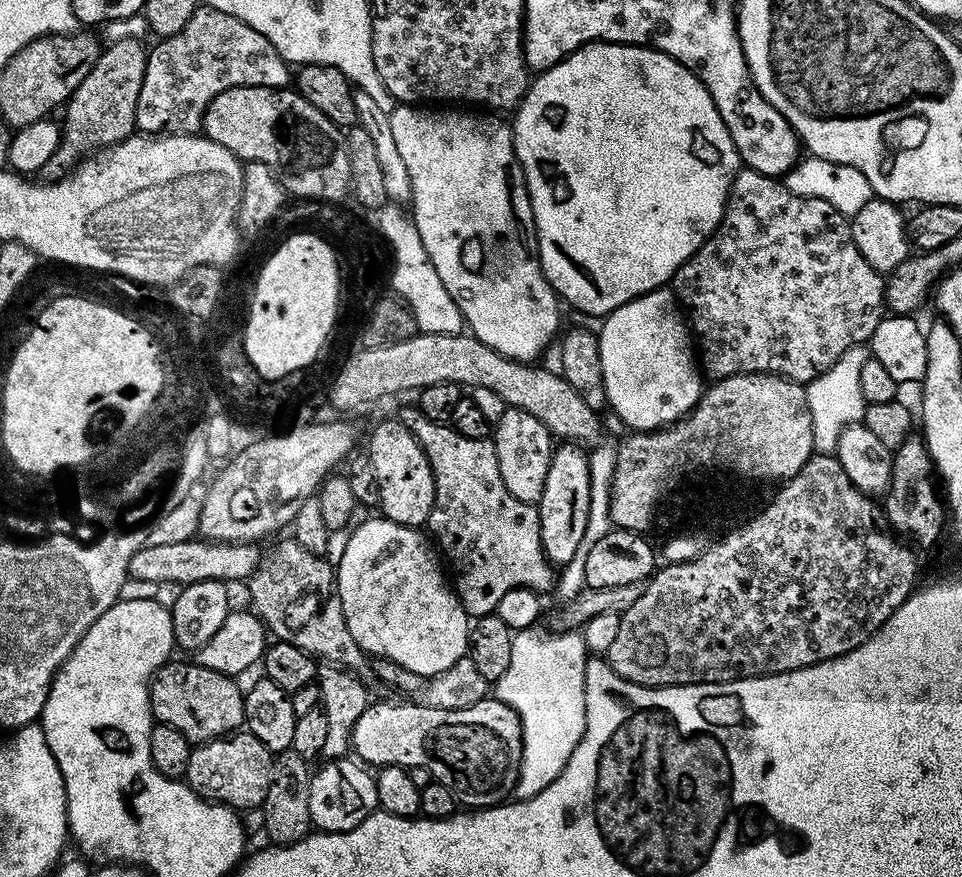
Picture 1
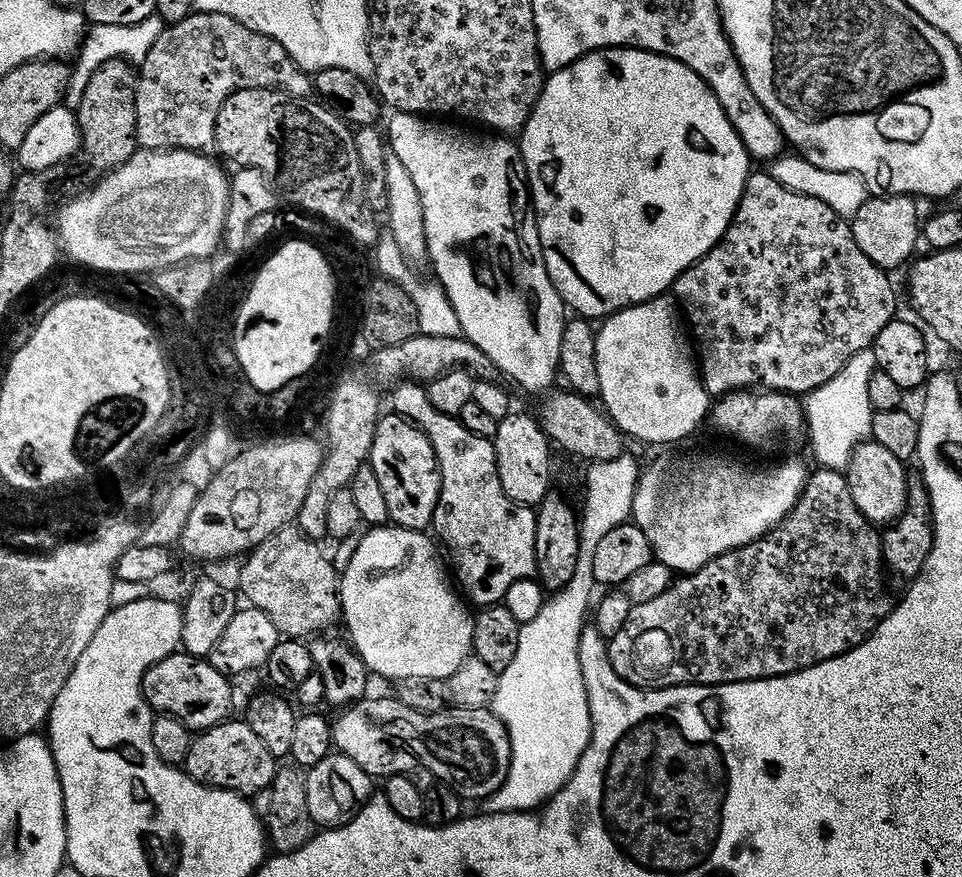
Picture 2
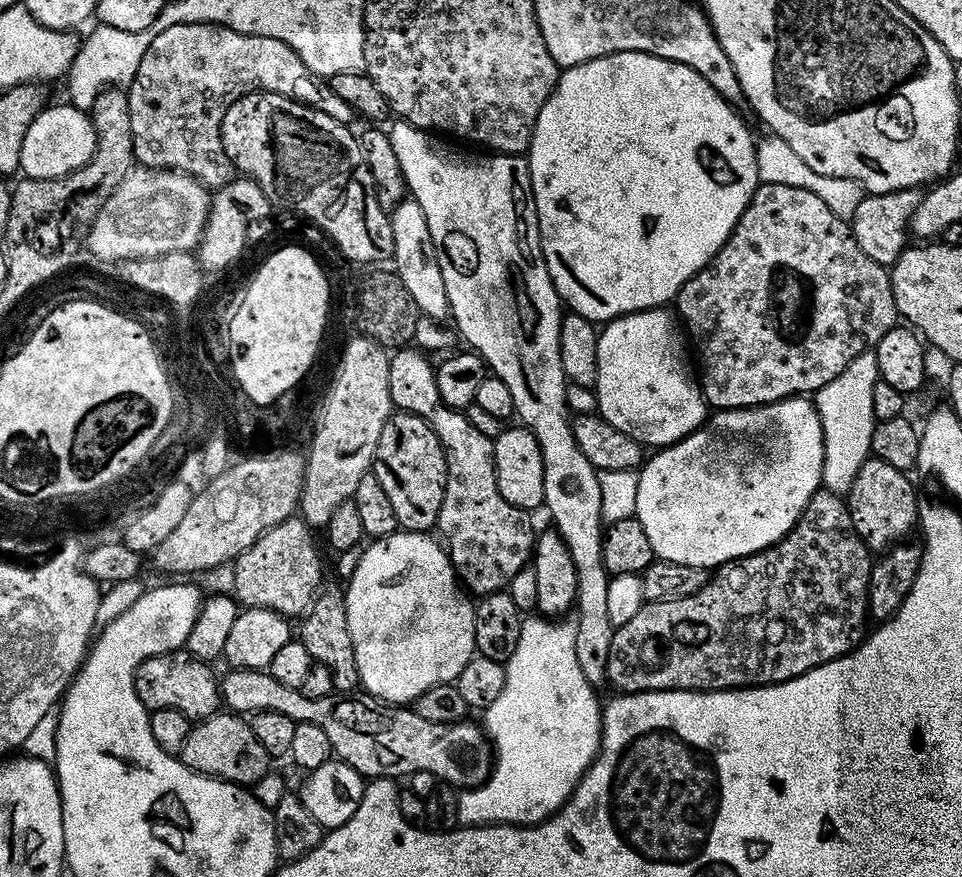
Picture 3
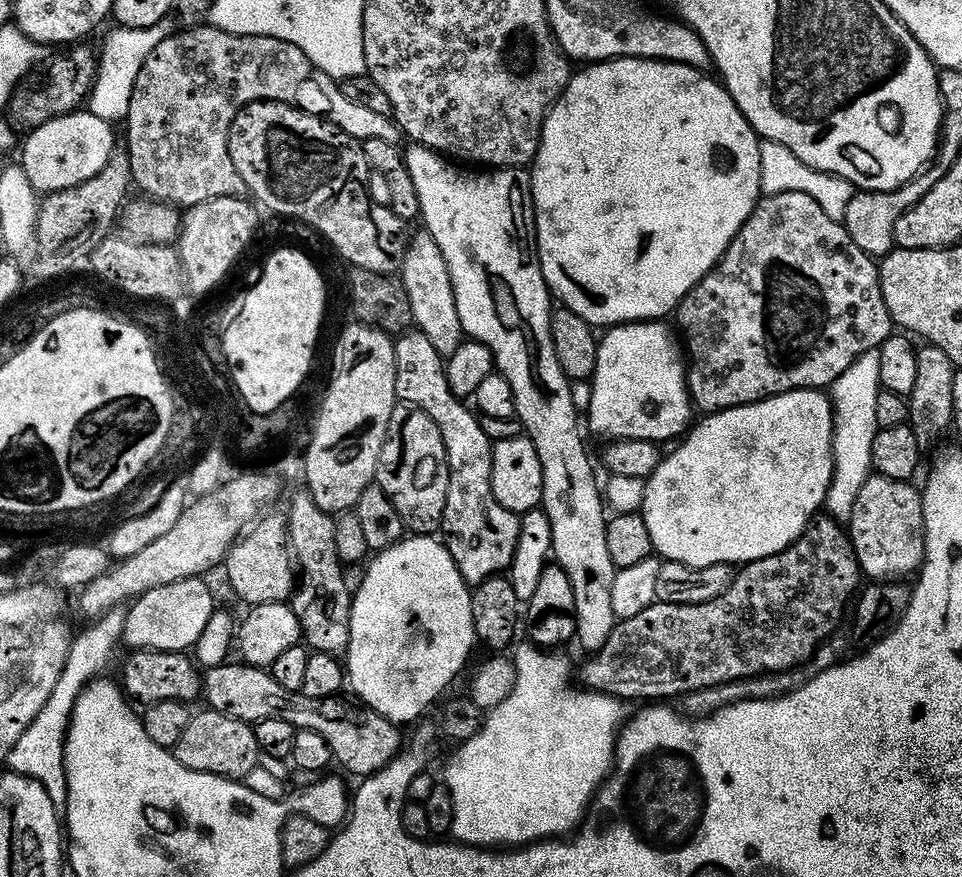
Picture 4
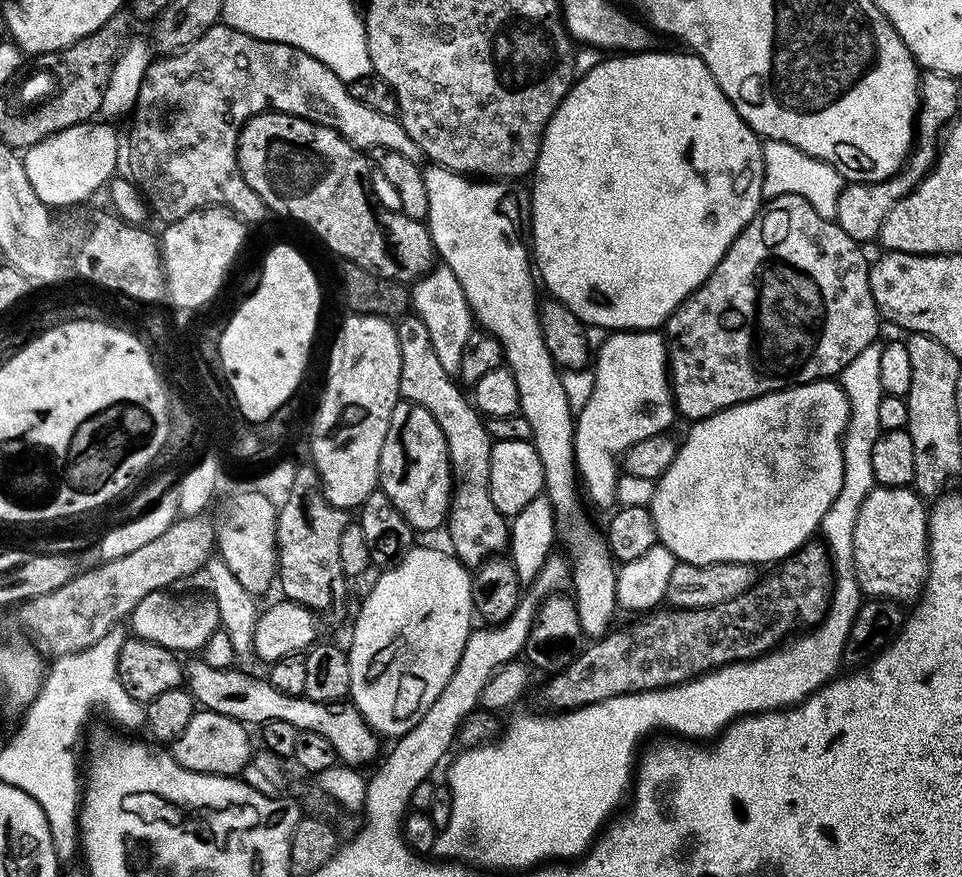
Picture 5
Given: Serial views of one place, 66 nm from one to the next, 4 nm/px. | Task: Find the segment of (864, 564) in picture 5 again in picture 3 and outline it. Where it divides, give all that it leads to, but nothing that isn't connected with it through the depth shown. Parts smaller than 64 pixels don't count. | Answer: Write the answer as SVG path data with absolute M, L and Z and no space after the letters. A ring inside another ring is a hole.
M869 458L858 470L850 491L846 496L848 513L856 527L856 532L863 538L873 553L880 554L903 541L904 536L918 524L918 492L907 480L901 469L890 466L885 460Z

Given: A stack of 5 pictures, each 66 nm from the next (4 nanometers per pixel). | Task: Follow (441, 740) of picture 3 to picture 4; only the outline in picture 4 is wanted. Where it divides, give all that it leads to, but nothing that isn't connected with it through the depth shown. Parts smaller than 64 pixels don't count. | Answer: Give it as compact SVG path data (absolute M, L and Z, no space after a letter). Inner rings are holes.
M225 662L203 669L202 696L208 699L207 707L211 711L249 722L262 718L282 718L282 722L290 722L296 729L315 730L326 738L333 761L337 765L340 763L346 771L353 772L356 778L380 771L401 751L399 730L386 717L368 708L359 708L355 699L343 700L340 694L306 698L306 694L286 690L286 686L274 682L271 671L243 662L232 663Z

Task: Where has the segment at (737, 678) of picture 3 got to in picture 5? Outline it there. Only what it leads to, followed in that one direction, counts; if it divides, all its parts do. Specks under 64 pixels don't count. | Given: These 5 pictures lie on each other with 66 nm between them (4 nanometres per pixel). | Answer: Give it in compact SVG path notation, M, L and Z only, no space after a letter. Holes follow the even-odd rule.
M809 542L802 545L797 552L779 561L772 570L769 576L761 575L754 587L730 602L722 602L709 608L672 608L667 610L668 612L660 610L647 618L637 619L640 621L629 628L617 627L593 639L584 651L577 654L574 662L570 662L570 666L545 679L548 681L536 692L536 704L540 707L537 709L548 714L570 712L573 708L585 708L622 694L685 684L704 672L712 672L727 664L737 664L743 660L764 656L785 643L801 626L815 626L828 615L828 604L832 600L834 569L832 557L823 543Z

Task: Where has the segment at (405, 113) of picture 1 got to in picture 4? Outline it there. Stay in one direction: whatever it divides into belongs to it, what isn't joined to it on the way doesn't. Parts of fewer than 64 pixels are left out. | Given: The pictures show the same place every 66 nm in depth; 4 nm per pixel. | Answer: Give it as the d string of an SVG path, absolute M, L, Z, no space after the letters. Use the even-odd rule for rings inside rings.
M412 142L407 146L409 148L404 152L404 161L410 170L410 178L414 181L414 190L418 190L419 219L424 220L423 227L432 235L434 242L438 242L442 258L446 258L446 270L450 274L454 290L460 327L471 339L490 346L495 367L506 378L506 382L510 382L510 390L514 390L515 419L519 420L528 439L534 442L534 450L538 450L538 462L542 462L540 503L550 522L551 555L566 570L570 586L574 586L578 641L585 648L585 653L595 654L602 646L606 646L606 638L610 638L618 622L614 606L610 603L610 586L614 586L617 568L610 558L610 550L606 550L608 520L604 516L605 497L602 495L601 485L596 485L596 472L592 469L592 460L584 449L583 438L580 437L580 424L576 421L578 409L572 397L572 384L564 375L554 350L553 297L544 280L539 259L534 255L529 241L528 244L524 241L534 232L532 182L529 173L520 166L467 172L464 169L467 167L422 144Z

